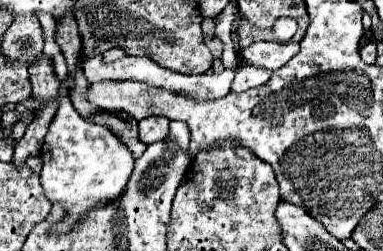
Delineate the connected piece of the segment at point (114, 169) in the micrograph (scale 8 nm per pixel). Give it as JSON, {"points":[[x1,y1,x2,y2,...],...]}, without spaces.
{"points":[[38,17,42,31,44,31,44,55,50,57,56,76,59,80,59,103,54,121,44,137,44,145,40,149,42,157,42,171,40,171,40,185,44,189,46,199,52,205,62,205,66,215,62,221,50,225,48,235,68,235,76,223,84,219,84,215,98,205,108,205,120,199,126,193,128,179,132,175,134,157,132,153,112,135,108,127,84,121,76,109,72,107,67,90,64,86,68,74,67,63,54,41,56,21,52,17]]}

